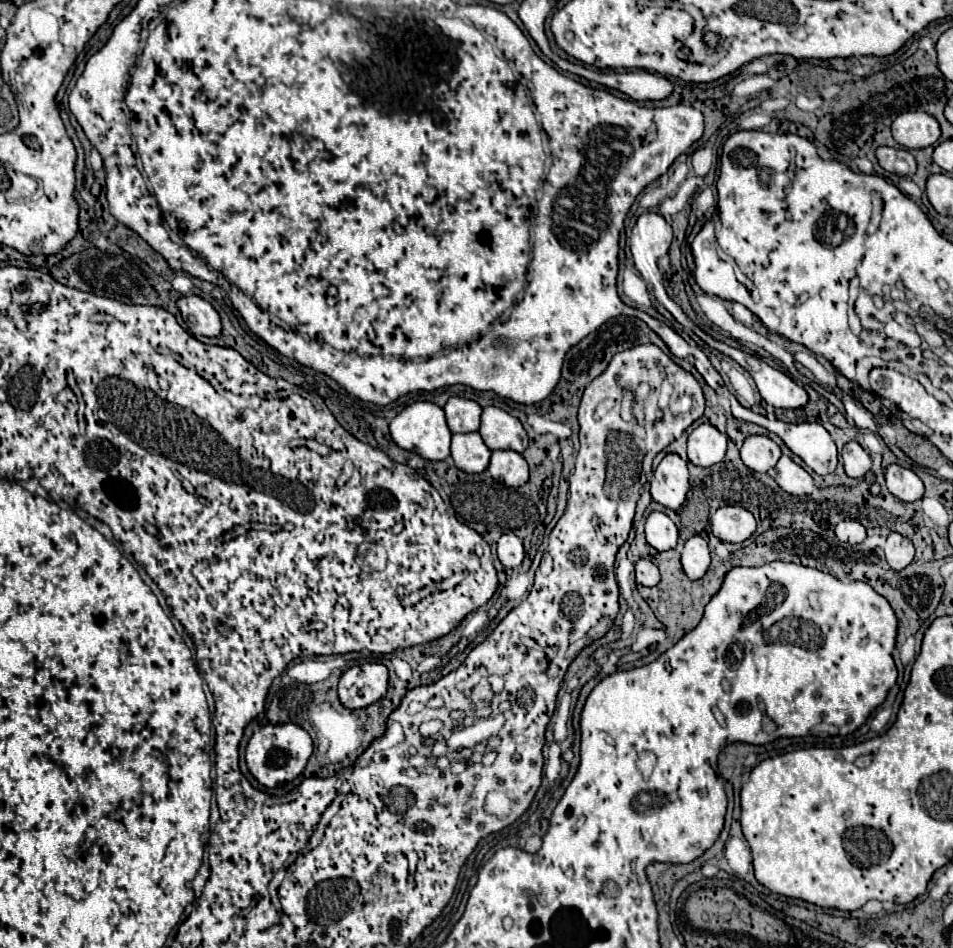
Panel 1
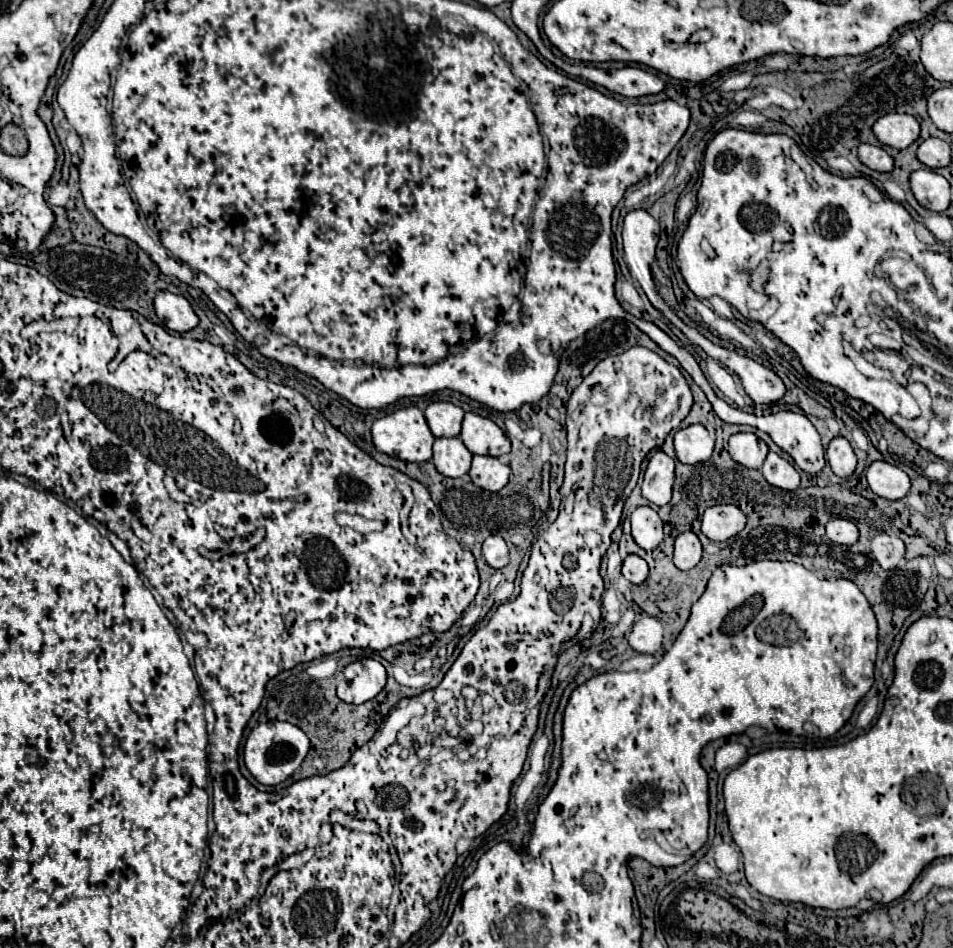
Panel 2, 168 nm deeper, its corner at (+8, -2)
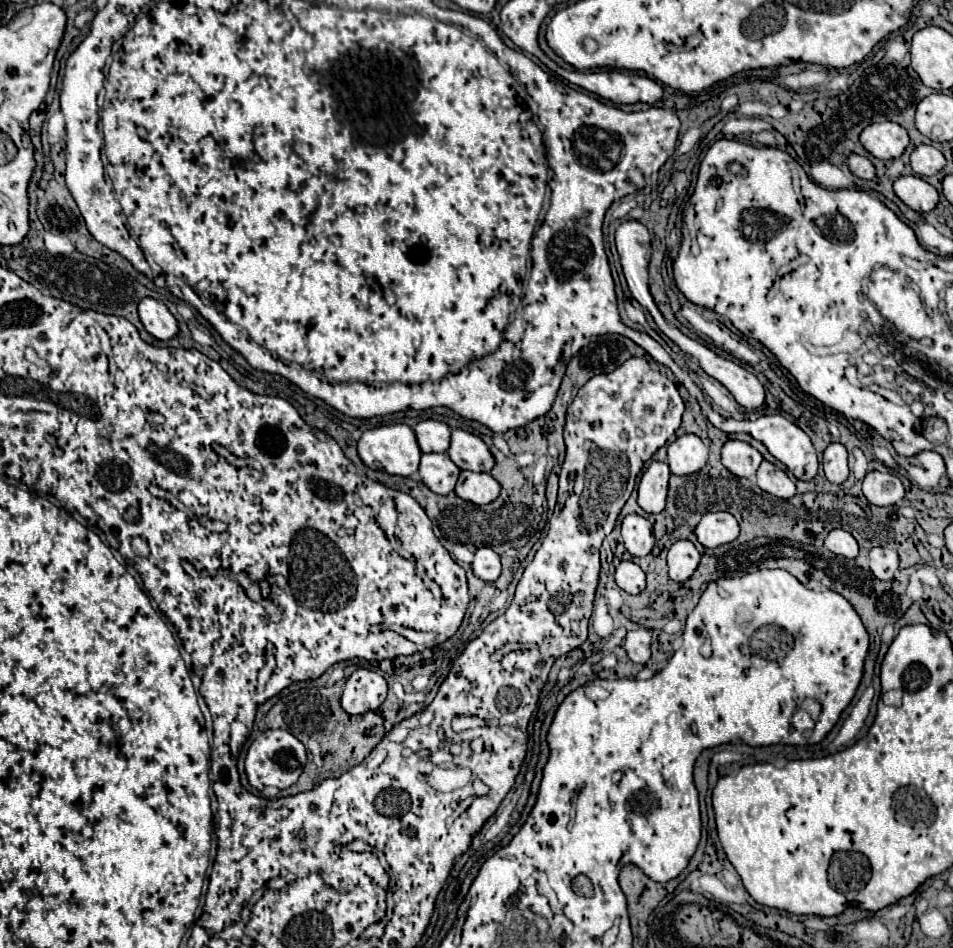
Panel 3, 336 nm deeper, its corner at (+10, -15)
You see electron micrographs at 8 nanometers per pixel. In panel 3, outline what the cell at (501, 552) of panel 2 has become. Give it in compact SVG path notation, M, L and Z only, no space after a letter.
M479 548L475 552L475 560L473 560L473 572L477 578L485 580L485 582L493 582L501 576L501 562L499 562L499 554L491 548Z

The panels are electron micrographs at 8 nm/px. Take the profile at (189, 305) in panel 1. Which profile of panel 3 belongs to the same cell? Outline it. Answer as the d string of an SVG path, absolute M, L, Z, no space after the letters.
M143 298L139 302L139 318L145 330L157 340L171 340L179 334L179 324L169 308L153 298Z

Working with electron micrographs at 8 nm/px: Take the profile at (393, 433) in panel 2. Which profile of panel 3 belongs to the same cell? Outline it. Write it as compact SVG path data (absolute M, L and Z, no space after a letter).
M407 424L379 426L363 432L357 442L357 452L369 468L381 468L397 476L415 474L423 454L415 432Z

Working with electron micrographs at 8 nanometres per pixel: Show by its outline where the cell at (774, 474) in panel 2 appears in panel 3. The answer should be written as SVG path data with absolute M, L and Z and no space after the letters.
M763 460L757 470L757 484L761 490L765 490L767 494L777 496L777 498L795 496L795 482L783 470L775 468L767 460Z

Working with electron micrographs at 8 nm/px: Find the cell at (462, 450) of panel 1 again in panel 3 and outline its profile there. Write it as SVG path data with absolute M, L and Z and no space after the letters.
M423 454L421 456L419 476L423 484L435 494L453 492L459 474L461 474L461 468L447 454Z

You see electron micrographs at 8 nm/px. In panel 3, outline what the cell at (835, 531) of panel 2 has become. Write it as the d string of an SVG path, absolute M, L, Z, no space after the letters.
M831 530L825 538L825 546L837 554L837 556L843 556L843 558L855 558L859 548L857 548L857 540L845 532L845 530Z

